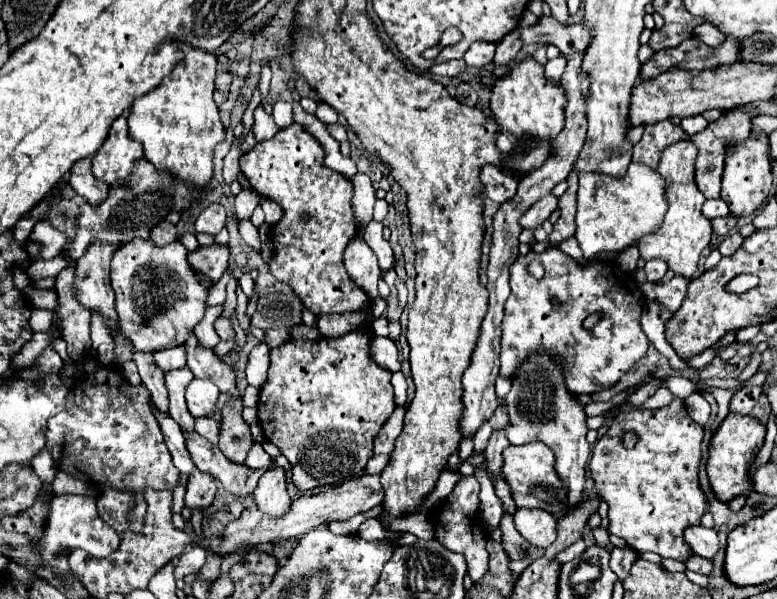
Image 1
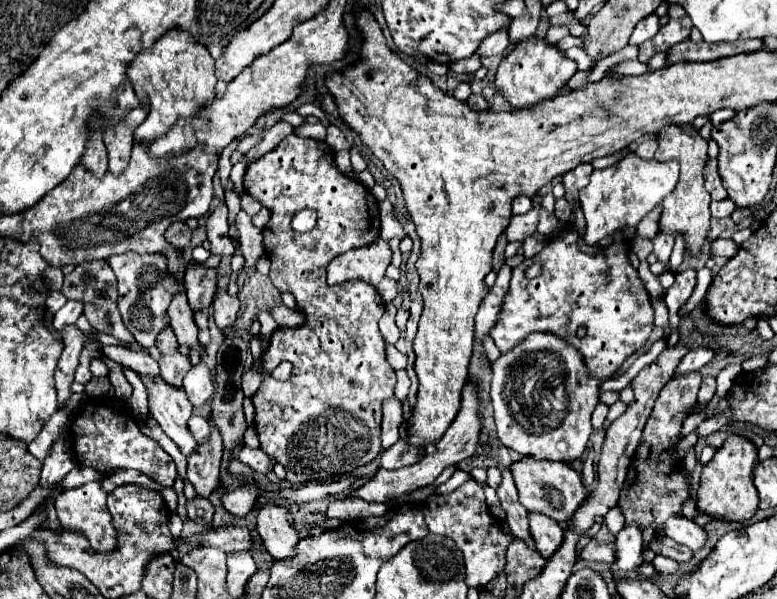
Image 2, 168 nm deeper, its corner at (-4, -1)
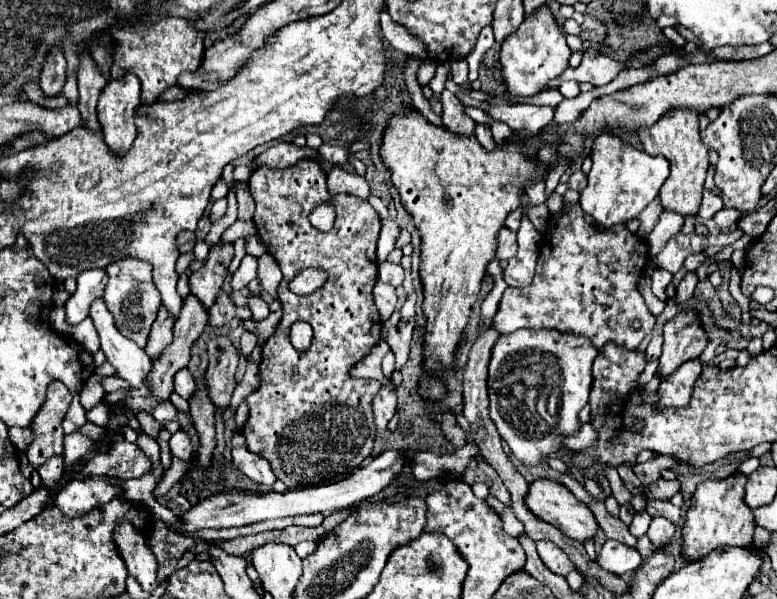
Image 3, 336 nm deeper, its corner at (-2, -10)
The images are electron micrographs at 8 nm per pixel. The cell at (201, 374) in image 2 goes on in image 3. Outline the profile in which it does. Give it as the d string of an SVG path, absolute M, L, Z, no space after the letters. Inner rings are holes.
M182 369L182 371L176 373L176 377L174 377L174 391L176 391L180 397L184 397L184 399L190 399L190 397L194 395L194 391L196 391L196 381L192 379L192 375L190 375L188 369Z

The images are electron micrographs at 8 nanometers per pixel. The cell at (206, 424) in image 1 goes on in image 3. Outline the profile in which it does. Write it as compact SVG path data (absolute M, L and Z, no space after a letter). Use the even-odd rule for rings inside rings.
M178 429L172 439L170 439L170 451L174 457L182 459L182 461L188 461L192 457L192 441L190 441L190 435L184 433L182 429Z

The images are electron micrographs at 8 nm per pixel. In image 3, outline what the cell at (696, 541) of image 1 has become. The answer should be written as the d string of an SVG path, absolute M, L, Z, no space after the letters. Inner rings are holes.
M654 517L646 535L650 537L650 541L654 543L656 549L664 549L674 539L674 525L664 517Z

